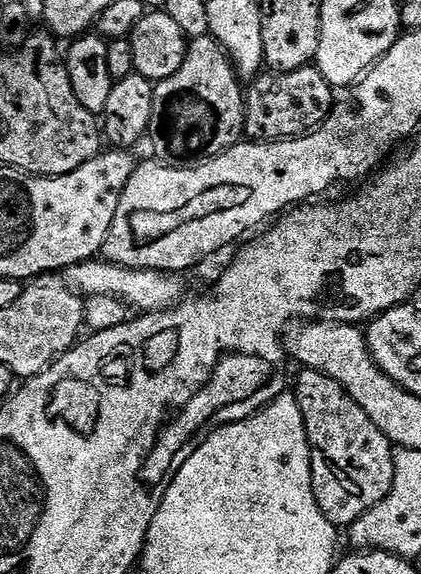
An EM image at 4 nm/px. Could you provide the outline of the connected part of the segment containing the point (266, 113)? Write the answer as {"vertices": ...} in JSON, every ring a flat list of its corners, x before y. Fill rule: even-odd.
{"vertices":[[317,66,301,67,295,71,281,73,263,73,249,84,244,95,246,101,246,121,244,135,250,141,277,141,279,139,297,139,299,135,309,135,330,115,336,102,335,88,320,73]]}

